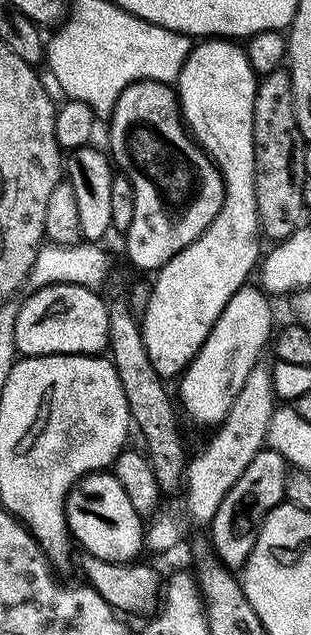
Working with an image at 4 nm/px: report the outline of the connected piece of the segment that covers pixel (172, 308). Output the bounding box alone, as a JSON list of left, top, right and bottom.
[140,38,263,378]

